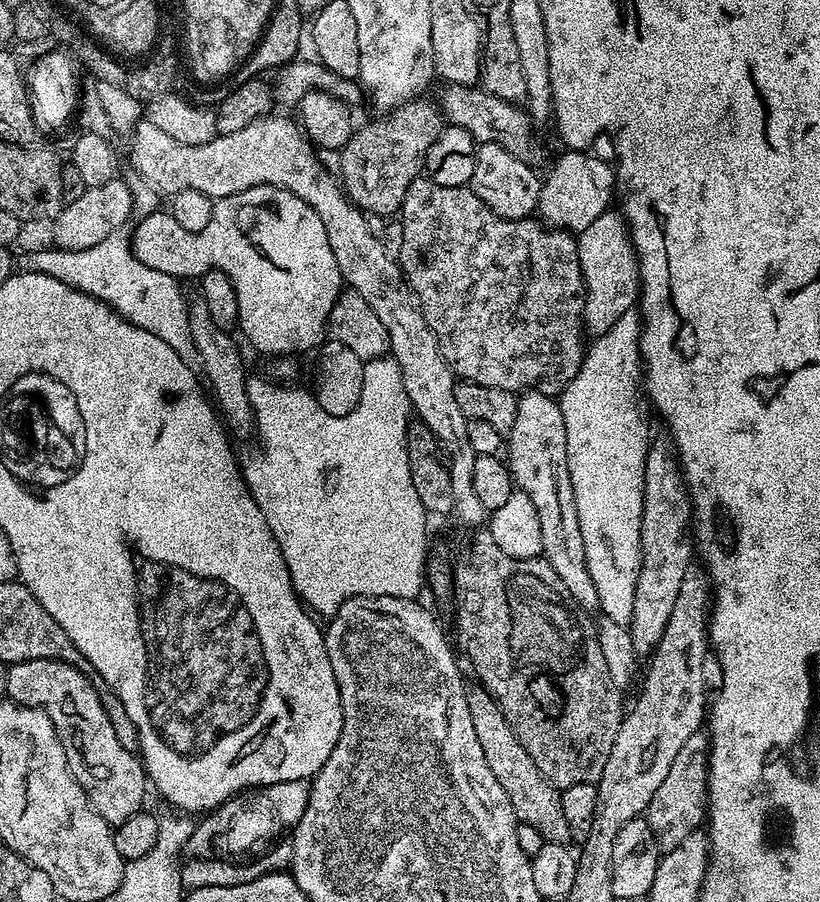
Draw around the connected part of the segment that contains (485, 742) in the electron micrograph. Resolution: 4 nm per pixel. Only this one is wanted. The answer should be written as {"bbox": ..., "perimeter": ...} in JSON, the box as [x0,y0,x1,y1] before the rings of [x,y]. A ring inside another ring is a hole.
{"bbox":[466,687,572,844],"perimeter":[[[469,687],[466,694],[466,706],[470,706],[470,718],[474,721],[474,734],[478,734],[482,754],[486,754],[486,766],[490,766],[494,778],[498,778],[498,786],[506,790],[506,798],[510,798],[517,821],[534,826],[534,830],[538,830],[549,844],[568,844],[572,835],[562,810],[561,789],[555,788],[541,774],[538,766],[534,766],[534,758],[530,758],[530,754],[526,754],[526,746],[518,742],[518,734],[514,734],[512,723],[504,715],[500,703],[484,687],[475,687]]]}

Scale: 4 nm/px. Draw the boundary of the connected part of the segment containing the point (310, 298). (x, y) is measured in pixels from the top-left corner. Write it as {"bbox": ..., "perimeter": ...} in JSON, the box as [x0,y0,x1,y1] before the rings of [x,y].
{"bbox":[130,184,342,358],"perimeter":[[[263,184],[262,186],[254,186],[242,190],[238,194],[230,194],[226,198],[215,201],[210,214],[210,222],[206,222],[206,227],[200,232],[191,232],[186,230],[178,222],[174,222],[171,211],[157,210],[149,212],[139,217],[140,225],[136,228],[136,233],[131,233],[130,243],[132,245],[132,253],[144,263],[150,266],[150,270],[162,270],[162,274],[170,274],[177,278],[185,278],[184,276],[193,276],[199,278],[204,273],[209,272],[211,268],[222,270],[230,278],[230,282],[234,282],[235,293],[238,294],[238,308],[240,314],[239,331],[244,331],[244,336],[257,348],[260,352],[265,352],[268,358],[277,356],[295,357],[296,352],[308,352],[317,347],[325,339],[326,329],[328,328],[328,319],[334,310],[334,302],[340,297],[342,291],[342,281],[340,279],[340,271],[338,270],[338,262],[334,262],[334,250],[330,250],[330,238],[326,238],[326,226],[322,226],[322,218],[318,218],[318,214],[306,202],[302,202],[302,198],[298,198],[298,194],[294,194],[285,188],[279,188],[273,184]]]}

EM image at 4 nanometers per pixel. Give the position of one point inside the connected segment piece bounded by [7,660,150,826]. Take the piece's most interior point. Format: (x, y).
(113, 778)

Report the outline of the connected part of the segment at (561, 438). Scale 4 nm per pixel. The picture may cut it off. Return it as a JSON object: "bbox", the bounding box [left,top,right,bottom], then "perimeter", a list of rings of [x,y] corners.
{"bbox":[506,390,599,614],"perimeter":[[[524,390],[518,396],[518,414],[514,414],[514,426],[506,433],[506,463],[512,472],[515,487],[526,493],[530,502],[534,502],[534,510],[538,510],[538,524],[542,526],[542,556],[550,566],[554,566],[554,574],[566,582],[566,590],[585,612],[592,614],[599,609],[598,589],[594,586],[594,578],[590,578],[590,570],[586,566],[586,546],[582,543],[582,530],[578,526],[578,510],[574,506],[574,486],[570,482],[570,470],[566,458],[566,422],[562,418],[560,401],[556,396],[548,396],[544,392]]]}

